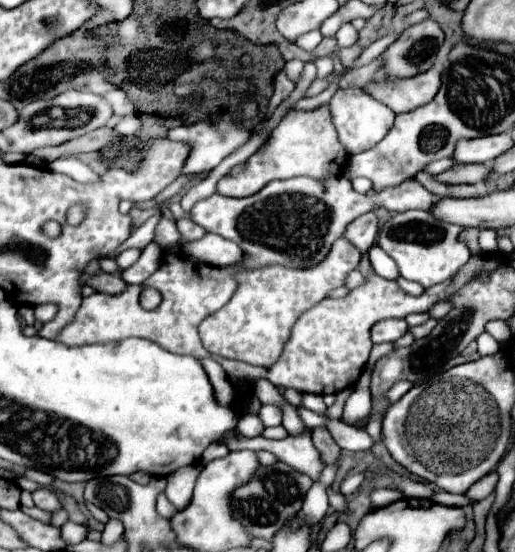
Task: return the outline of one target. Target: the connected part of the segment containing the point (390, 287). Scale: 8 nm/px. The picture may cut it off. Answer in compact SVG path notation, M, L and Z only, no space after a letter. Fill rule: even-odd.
M470 259L466 267L452 279L442 285L434 285L424 291L420 297L410 297L406 295L394 281L382 279L376 271L364 275L366 281L352 289L346 297L340 299L322 299L314 307L310 307L306 313L302 313L296 321L296 329L290 331L290 337L284 345L284 353L278 357L276 363L270 367L258 367L258 365L248 365L244 361L234 361L226 359L220 355L212 355L224 371L242 383L250 383L252 379L268 379L274 385L282 387L292 387L300 393L316 393L316 395L326 395L326 393L338 393L346 387L352 387L360 373L364 371L364 365L370 357L372 351L372 341L370 341L370 327L380 321L380 319L390 319L398 317L404 319L408 313L424 313L428 311L430 305L440 303L450 295L450 291L456 291L466 279L472 279L474 275L488 273L496 267L496 261L492 259Z

